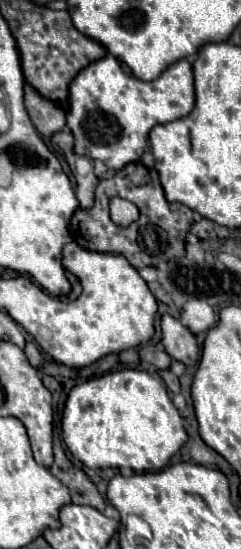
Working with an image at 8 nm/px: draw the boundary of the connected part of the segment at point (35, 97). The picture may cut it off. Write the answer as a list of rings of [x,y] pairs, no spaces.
[[[25,85],[25,107],[27,107],[27,113],[29,113],[35,129],[45,139],[63,131],[67,125],[65,113],[61,109],[55,109],[55,105],[51,105],[51,101],[39,97],[39,93],[35,93],[35,89],[31,89],[31,85]]]

